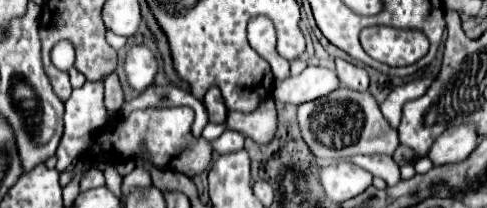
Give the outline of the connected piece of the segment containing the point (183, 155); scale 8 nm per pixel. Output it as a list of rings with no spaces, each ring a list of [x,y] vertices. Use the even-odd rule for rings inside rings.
[[[85,82],[81,88],[73,90],[71,98],[65,102],[63,122],[63,138],[57,148],[59,172],[67,170],[79,156],[93,156],[99,162],[111,162],[113,154],[113,162],[125,162],[141,156],[143,152],[145,158],[153,162],[153,166],[161,170],[181,172],[189,178],[205,172],[211,164],[213,148],[207,140],[197,140],[191,134],[191,108],[145,108],[133,110],[126,118],[121,117],[121,120],[111,119],[103,104],[103,82]]]

